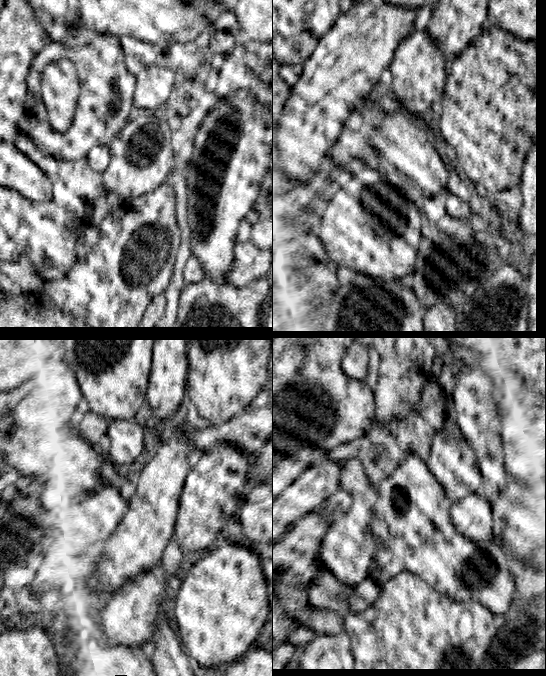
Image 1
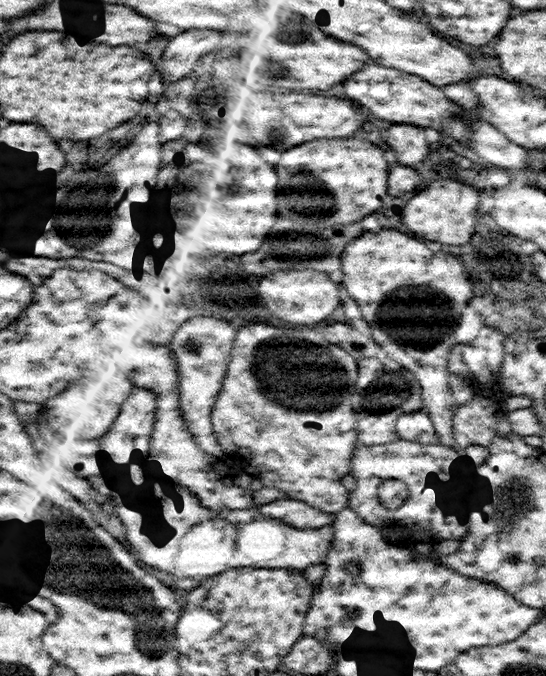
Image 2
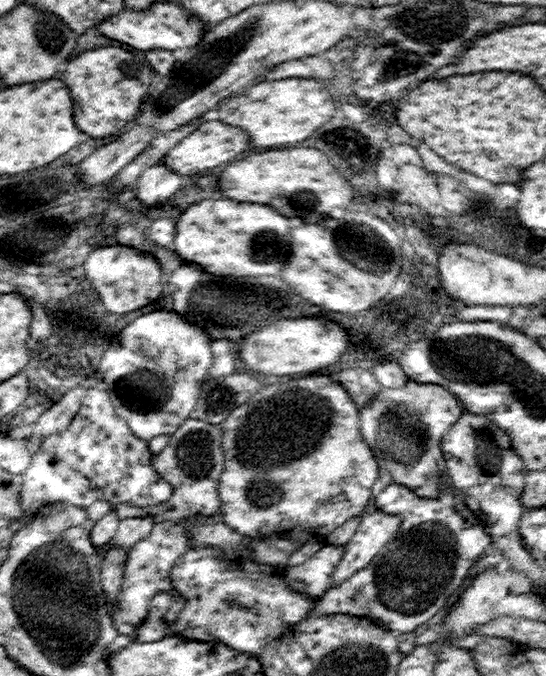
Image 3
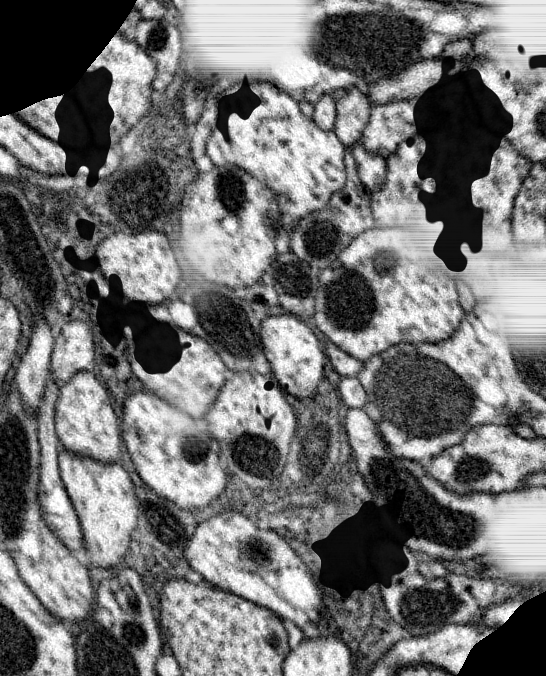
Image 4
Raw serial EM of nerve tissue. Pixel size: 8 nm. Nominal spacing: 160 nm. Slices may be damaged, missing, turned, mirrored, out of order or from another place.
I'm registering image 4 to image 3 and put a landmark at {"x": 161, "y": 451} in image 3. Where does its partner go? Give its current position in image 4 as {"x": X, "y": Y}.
{"x": 298, "y": 199}

